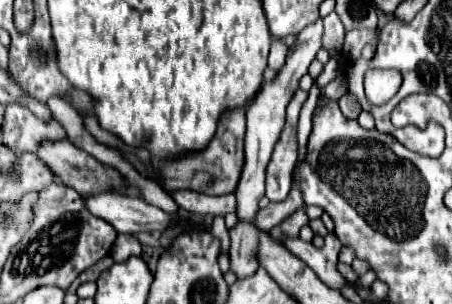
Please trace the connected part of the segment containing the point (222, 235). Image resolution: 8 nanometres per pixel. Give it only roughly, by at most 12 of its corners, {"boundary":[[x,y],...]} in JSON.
{"boundary":[[215,217],[210,232],[220,241],[229,253],[230,237],[223,217]]}

